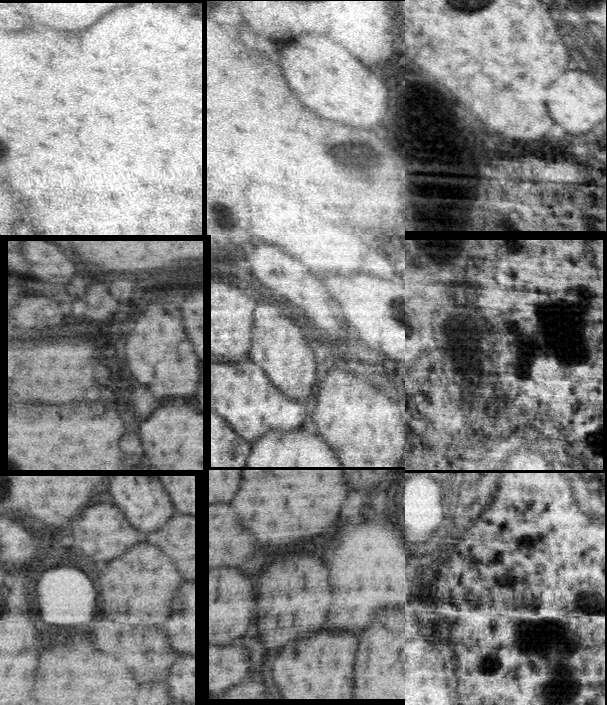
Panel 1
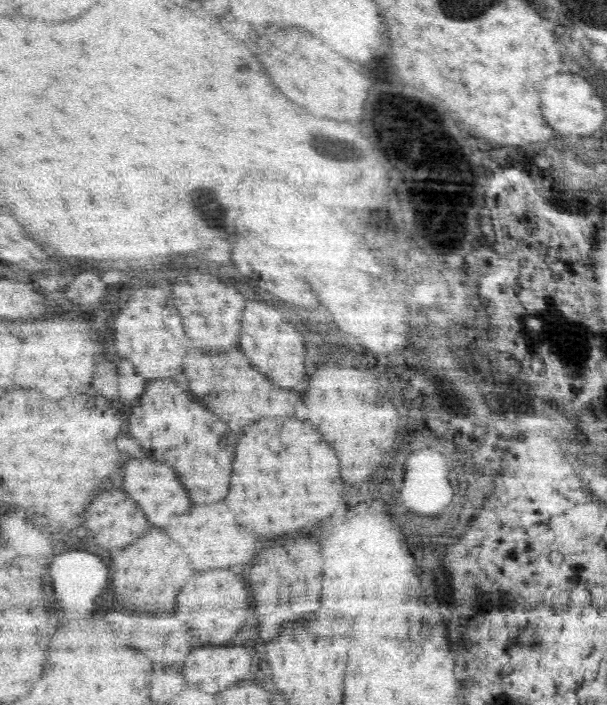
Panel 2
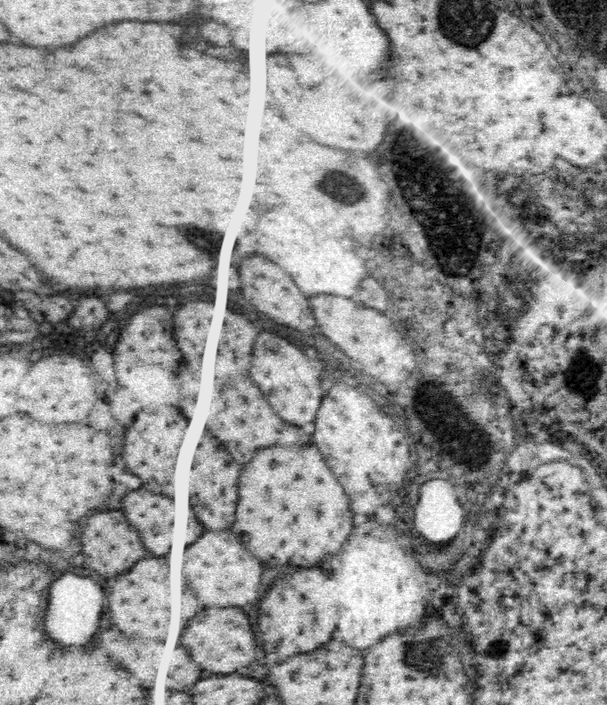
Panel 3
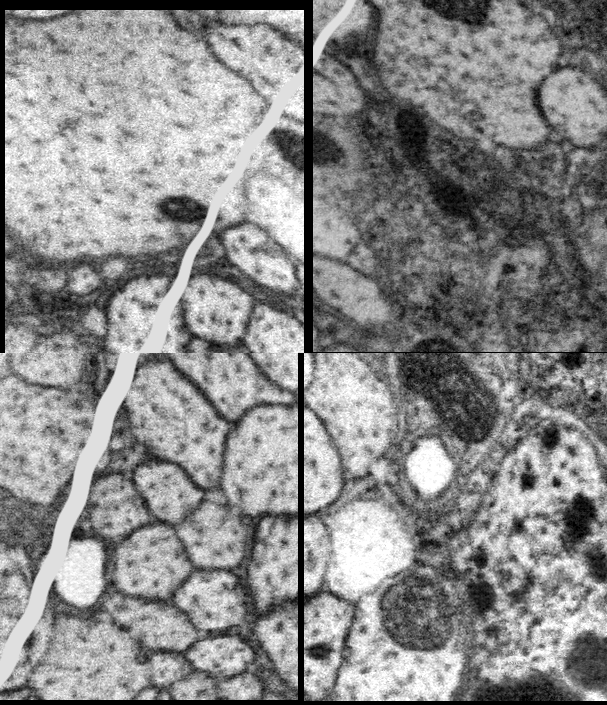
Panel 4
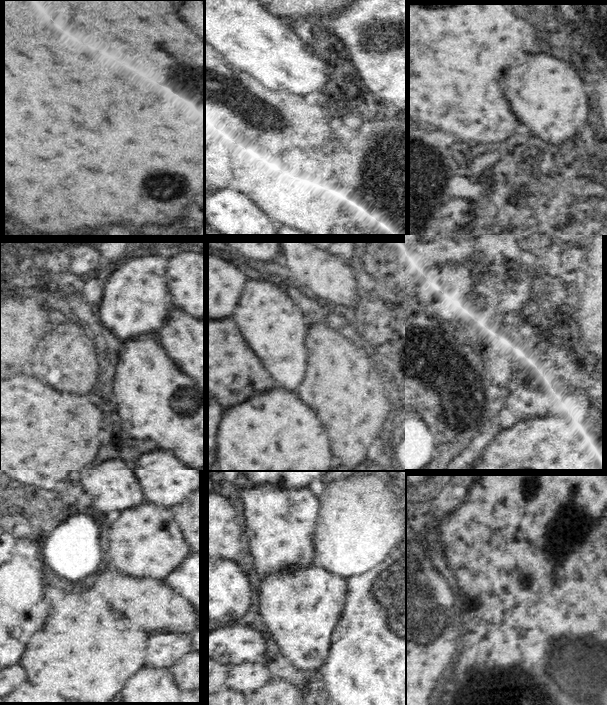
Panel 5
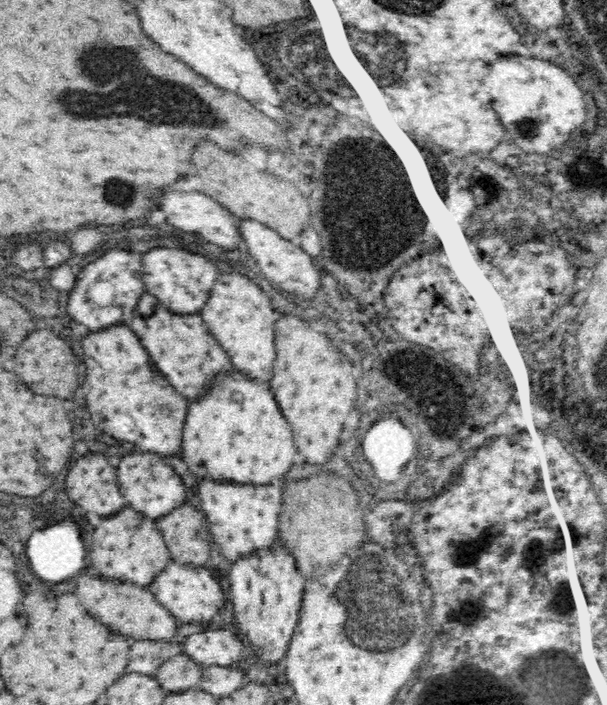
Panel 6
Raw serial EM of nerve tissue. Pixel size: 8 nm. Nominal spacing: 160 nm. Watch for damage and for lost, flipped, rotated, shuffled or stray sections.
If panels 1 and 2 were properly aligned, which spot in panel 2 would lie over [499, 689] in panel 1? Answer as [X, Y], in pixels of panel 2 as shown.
[502, 686]

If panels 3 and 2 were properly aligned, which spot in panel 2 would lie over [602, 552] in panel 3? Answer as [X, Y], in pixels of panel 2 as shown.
[592, 520]

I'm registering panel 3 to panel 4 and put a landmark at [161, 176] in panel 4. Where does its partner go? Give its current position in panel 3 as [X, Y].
[161, 197]

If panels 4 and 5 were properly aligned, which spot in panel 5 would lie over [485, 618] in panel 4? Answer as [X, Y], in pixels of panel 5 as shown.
[473, 618]

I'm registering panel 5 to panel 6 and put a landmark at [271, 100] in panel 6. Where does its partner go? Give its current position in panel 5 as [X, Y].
[288, 80]

